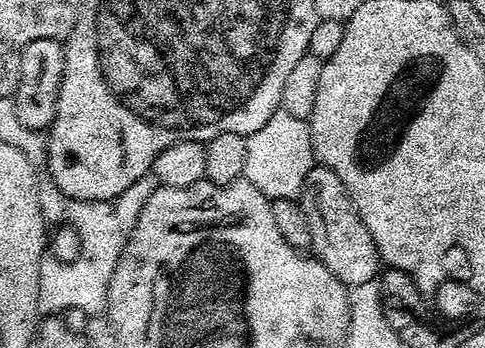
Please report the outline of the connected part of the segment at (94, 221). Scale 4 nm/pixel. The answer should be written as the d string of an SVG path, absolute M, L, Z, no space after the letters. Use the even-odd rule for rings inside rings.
M48 176L39 179L38 191L41 212L47 223L63 224L76 230L79 242L78 254L70 262L61 261L53 254L43 255L37 281L39 317L53 317L72 308L78 308L90 317L103 315L107 308L108 284L128 237L117 219L113 203L70 198L60 192L59 186Z

